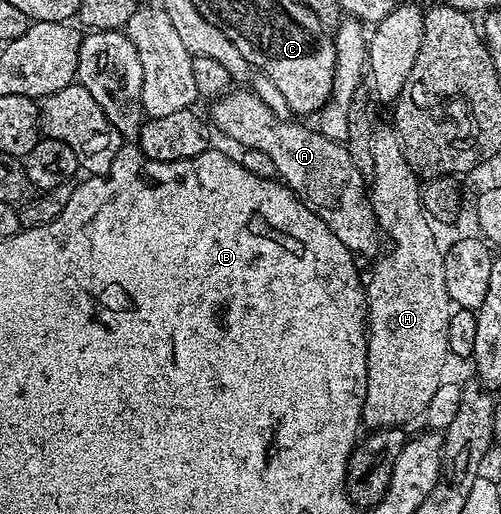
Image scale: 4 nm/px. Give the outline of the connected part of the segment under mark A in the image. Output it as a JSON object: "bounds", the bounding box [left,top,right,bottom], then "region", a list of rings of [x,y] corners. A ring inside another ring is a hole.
{"bounds":[211,89,382,256],"region":[[[233,89],[223,98],[217,98],[211,103],[211,125],[217,131],[220,129],[230,141],[237,142],[238,147],[254,149],[257,155],[274,160],[274,168],[279,181],[290,187],[300,202],[306,204],[306,208],[310,208],[310,212],[317,214],[328,225],[330,232],[334,232],[334,236],[338,236],[338,240],[342,240],[342,244],[346,244],[346,248],[352,251],[353,255],[361,256],[360,254],[372,253],[375,255],[381,249],[379,246],[380,238],[382,242],[382,231],[376,222],[375,212],[372,210],[372,199],[366,186],[364,190],[364,178],[360,175],[360,170],[356,167],[351,152],[347,150],[349,147],[328,139],[311,125],[310,127],[299,126],[296,123],[299,121],[274,116],[274,112],[270,112],[270,108],[266,108],[266,104],[262,104],[262,100],[257,94],[251,93],[247,89],[244,89],[245,91],[235,90]]]}

